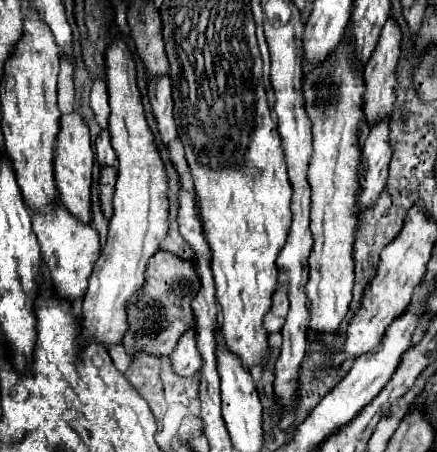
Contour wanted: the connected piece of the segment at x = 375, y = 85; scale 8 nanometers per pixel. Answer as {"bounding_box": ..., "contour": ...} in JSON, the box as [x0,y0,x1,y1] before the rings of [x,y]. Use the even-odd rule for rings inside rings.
{"bounding_box":[364,17,402,125],"contour":[[[390,17],[386,21],[386,25],[382,27],[378,45],[372,53],[372,57],[366,63],[366,105],[364,105],[364,113],[366,113],[366,125],[376,123],[382,117],[388,117],[394,109],[396,103],[396,67],[398,67],[398,59],[400,59],[400,51],[402,51],[402,31],[400,25],[394,17]]]}

